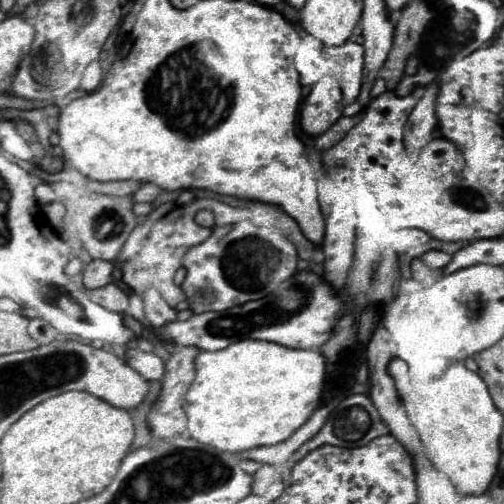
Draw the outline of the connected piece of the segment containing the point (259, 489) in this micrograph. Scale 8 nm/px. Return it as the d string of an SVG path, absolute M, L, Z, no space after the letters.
M264 465L260 471L254 473L254 485L252 485L252 491L254 491L256 495L264 495L266 489L268 489L268 485L270 485L270 481L274 479L274 475L276 475L276 471L274 471L272 467Z

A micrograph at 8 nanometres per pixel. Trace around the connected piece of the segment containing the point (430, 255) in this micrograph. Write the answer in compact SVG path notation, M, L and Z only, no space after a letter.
M428 251L422 255L422 261L428 265L428 267L446 267L450 263L450 255L448 253L442 253L442 251Z

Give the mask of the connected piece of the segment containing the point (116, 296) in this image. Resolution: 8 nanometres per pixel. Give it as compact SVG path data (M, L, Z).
M110 283L100 289L90 289L88 297L94 303L98 303L110 311L116 311L116 313L124 313L128 309L128 295L116 283Z

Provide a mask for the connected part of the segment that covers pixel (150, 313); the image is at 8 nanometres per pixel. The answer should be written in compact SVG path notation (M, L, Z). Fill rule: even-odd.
M152 293L150 299L144 299L144 311L154 329L176 321L176 309L170 309L170 305L164 299L160 299L158 293Z

